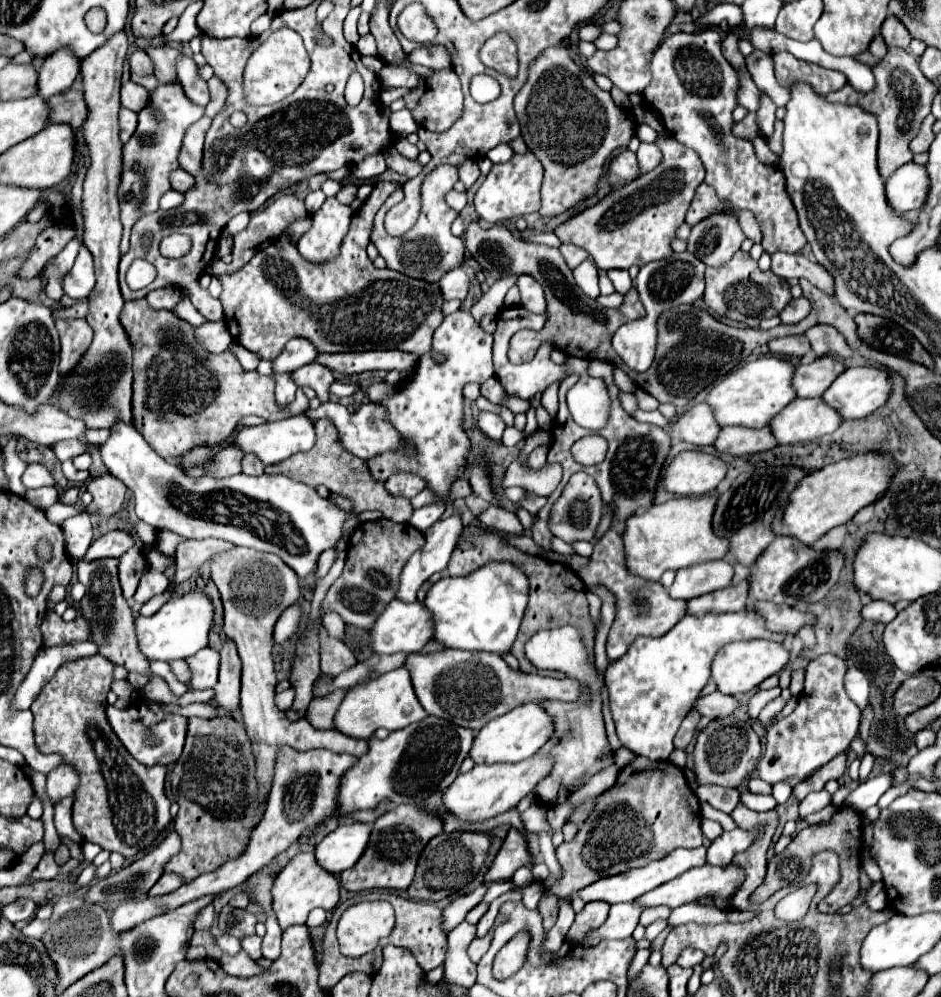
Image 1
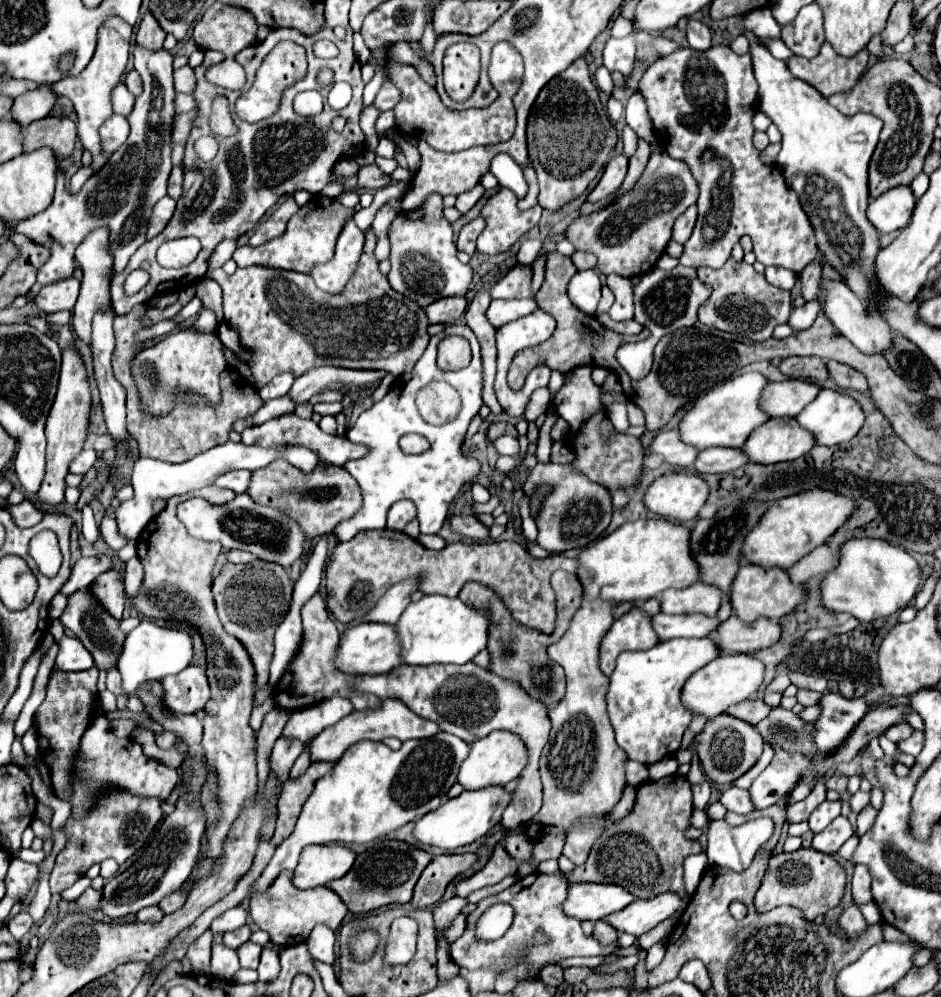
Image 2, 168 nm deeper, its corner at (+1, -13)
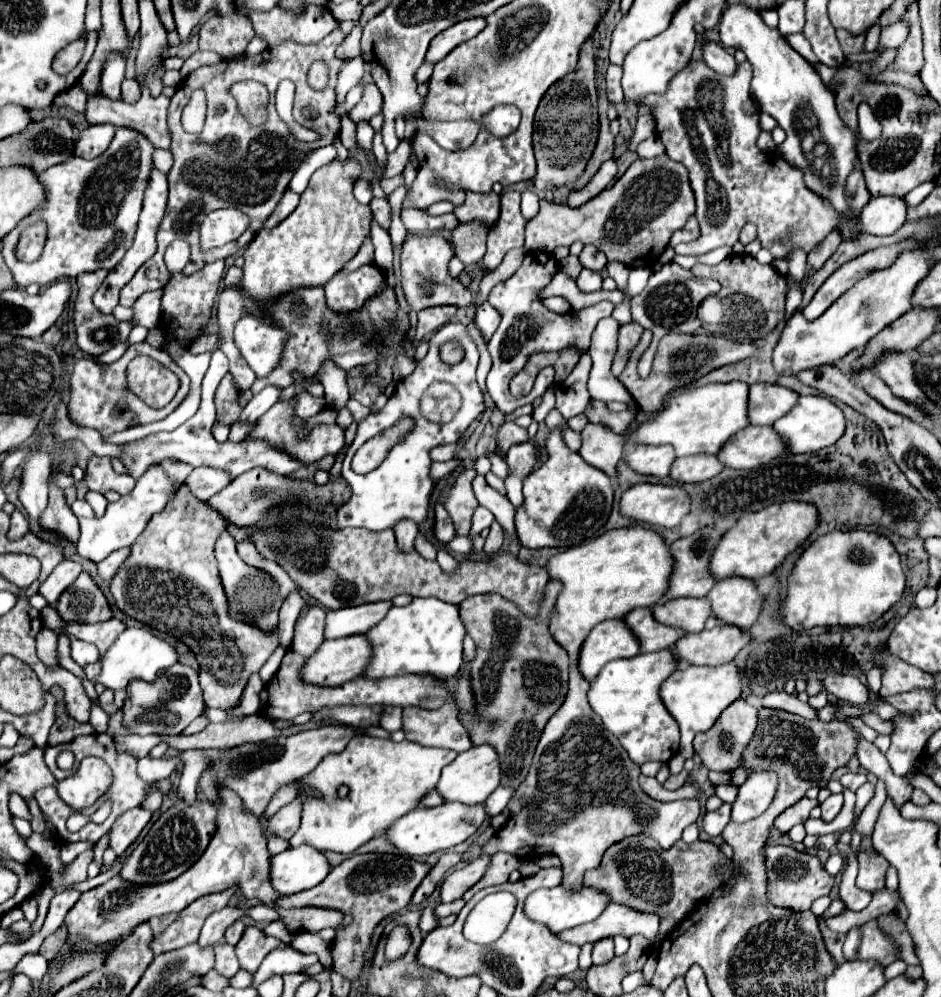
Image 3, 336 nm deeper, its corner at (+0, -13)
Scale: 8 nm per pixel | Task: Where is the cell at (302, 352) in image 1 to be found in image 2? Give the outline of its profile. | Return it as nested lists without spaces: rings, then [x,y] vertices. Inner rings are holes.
[[[282,372],[282,374],[278,374],[274,380],[270,380],[264,388],[260,388],[258,390],[258,394],[260,394],[260,398],[266,402],[266,400],[272,400],[272,398],[278,398],[278,396],[284,396],[290,388],[292,388],[292,384],[294,384],[294,374],[292,372]]]

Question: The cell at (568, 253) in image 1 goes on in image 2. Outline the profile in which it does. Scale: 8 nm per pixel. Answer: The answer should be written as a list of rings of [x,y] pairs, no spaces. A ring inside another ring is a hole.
[[[574,252],[570,258],[574,260],[576,270],[588,270],[596,266],[596,256],[590,252]]]

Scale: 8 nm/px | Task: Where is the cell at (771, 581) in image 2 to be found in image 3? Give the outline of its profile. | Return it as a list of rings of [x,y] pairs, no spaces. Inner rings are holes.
[[[727,578],[715,582],[707,594],[713,616],[725,624],[747,630],[759,616],[763,598],[747,578]]]

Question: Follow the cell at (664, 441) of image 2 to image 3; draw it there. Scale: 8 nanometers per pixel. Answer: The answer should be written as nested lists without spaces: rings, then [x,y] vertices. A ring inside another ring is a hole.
[[[669,444],[665,446],[637,446],[631,454],[625,454],[625,464],[637,474],[665,478],[669,474],[675,452]]]

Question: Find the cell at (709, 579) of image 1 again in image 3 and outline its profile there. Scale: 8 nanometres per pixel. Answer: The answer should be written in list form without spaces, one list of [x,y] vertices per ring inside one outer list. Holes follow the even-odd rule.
[[[677,598],[653,606],[653,618],[657,622],[665,626],[681,628],[687,634],[701,632],[709,616],[711,616],[711,608],[705,598]]]

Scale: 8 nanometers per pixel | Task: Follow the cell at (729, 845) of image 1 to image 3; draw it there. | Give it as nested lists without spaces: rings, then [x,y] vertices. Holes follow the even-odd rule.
[[[723,802],[717,810],[705,814],[705,818],[703,818],[703,830],[707,834],[719,836],[723,832],[723,828],[727,826],[727,822],[729,822],[729,804]]]

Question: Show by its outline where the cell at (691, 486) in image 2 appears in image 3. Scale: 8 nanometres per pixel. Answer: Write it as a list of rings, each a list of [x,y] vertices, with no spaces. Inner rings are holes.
[[[635,484],[623,492],[619,508],[621,514],[647,522],[659,528],[675,528],[681,518],[689,512],[689,496],[679,486],[661,486],[661,484]]]

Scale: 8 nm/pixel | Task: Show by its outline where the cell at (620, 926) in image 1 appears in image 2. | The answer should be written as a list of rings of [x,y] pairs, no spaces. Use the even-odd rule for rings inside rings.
[[[560,872],[554,874],[530,874],[526,878],[520,878],[514,886],[510,886],[508,890],[490,896],[482,902],[478,902],[476,910],[472,914],[468,914],[468,924],[466,924],[466,932],[454,940],[450,944],[450,956],[452,960],[466,970],[478,970],[478,968],[486,968],[492,962],[507,962],[509,957],[523,955],[523,959],[518,964],[525,964],[529,967],[530,972],[526,980],[534,980],[542,968],[547,965],[554,965],[562,958],[568,956],[606,956],[608,952],[602,952],[602,944],[598,944],[598,940],[594,940],[594,936],[586,936],[580,928],[580,922],[566,916],[560,908],[562,908],[562,900],[566,900],[566,888],[568,884],[560,878]],[[498,900],[506,900],[512,908],[514,908],[514,920],[511,927],[507,930],[503,937],[497,940],[478,940],[475,936],[475,921],[490,906],[496,904]],[[536,928],[544,928],[544,932],[548,934],[549,942],[547,944],[537,944],[534,937]]]

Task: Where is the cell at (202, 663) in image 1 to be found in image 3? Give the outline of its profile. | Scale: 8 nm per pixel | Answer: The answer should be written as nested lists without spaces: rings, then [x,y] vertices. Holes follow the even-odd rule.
[[[175,664],[163,670],[159,678],[153,682],[133,680],[127,686],[127,698],[123,704],[123,726],[137,736],[179,734],[197,716],[203,714],[203,708],[205,708],[205,702],[203,702],[203,692],[197,680],[197,672],[191,666]]]

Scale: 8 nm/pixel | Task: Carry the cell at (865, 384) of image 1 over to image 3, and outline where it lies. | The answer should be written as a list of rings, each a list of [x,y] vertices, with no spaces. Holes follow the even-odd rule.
[[[801,396],[797,400],[795,408],[791,408],[791,412],[787,412],[787,416],[779,418],[773,424],[773,428],[787,444],[787,452],[791,452],[791,454],[817,452],[821,448],[827,448],[829,444],[835,444],[843,436],[845,416],[827,396]]]

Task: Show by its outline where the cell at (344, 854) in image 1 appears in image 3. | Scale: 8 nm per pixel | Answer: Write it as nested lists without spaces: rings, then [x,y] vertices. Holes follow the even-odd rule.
[[[297,846],[271,856],[269,882],[279,894],[289,896],[321,884],[329,870],[327,858],[317,848]]]

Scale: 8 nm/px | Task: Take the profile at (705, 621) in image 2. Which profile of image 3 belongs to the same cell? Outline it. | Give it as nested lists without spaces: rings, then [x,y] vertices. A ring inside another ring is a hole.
[[[635,608],[631,610],[631,614],[627,612],[627,616],[623,616],[623,622],[631,628],[633,636],[639,640],[641,654],[665,650],[671,644],[675,644],[675,640],[685,636],[685,632],[679,628],[669,628],[655,622],[649,608]]]

